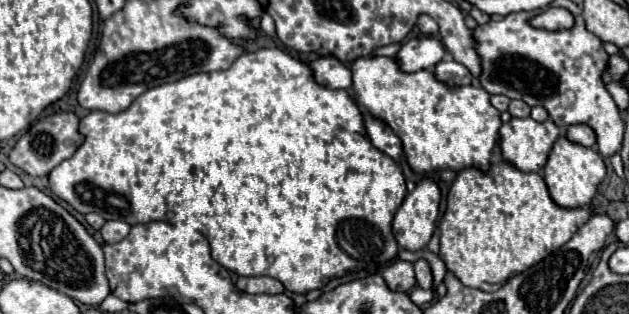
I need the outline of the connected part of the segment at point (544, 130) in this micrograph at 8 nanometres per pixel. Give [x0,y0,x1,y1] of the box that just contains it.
[500,118,560,172]

